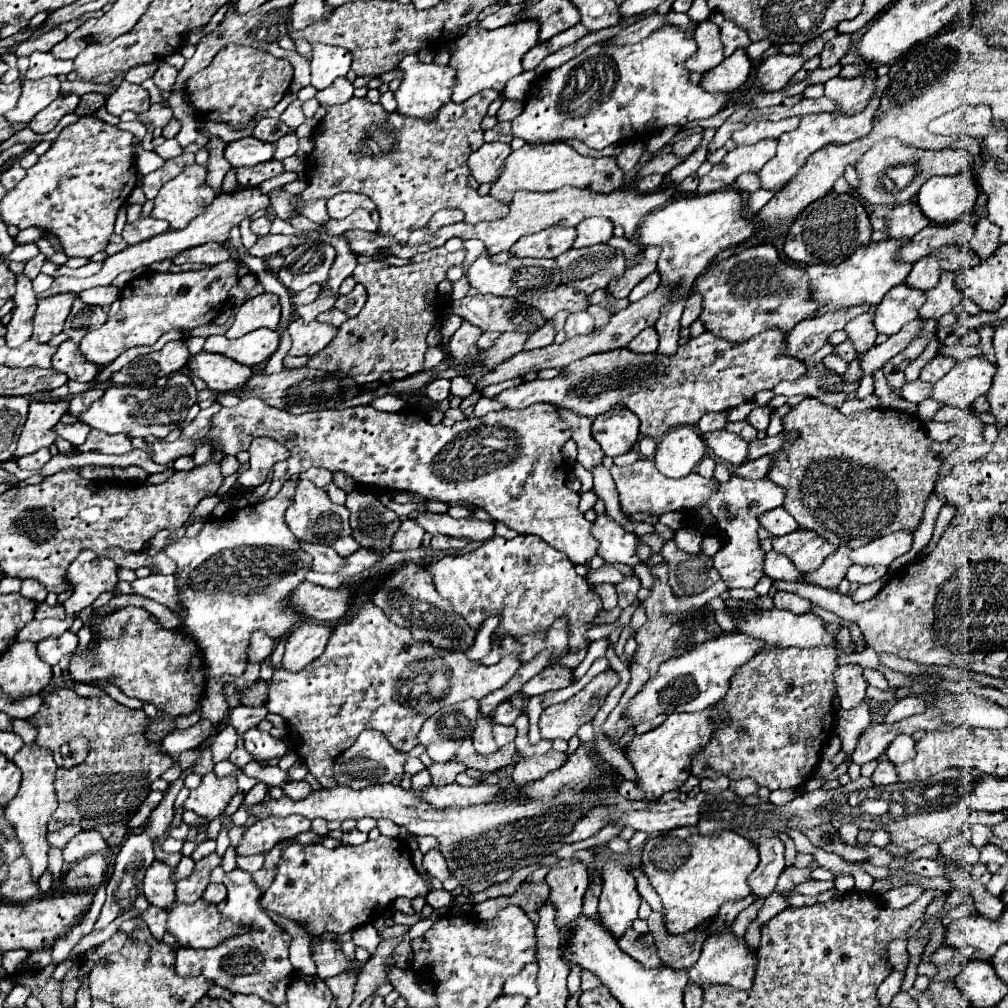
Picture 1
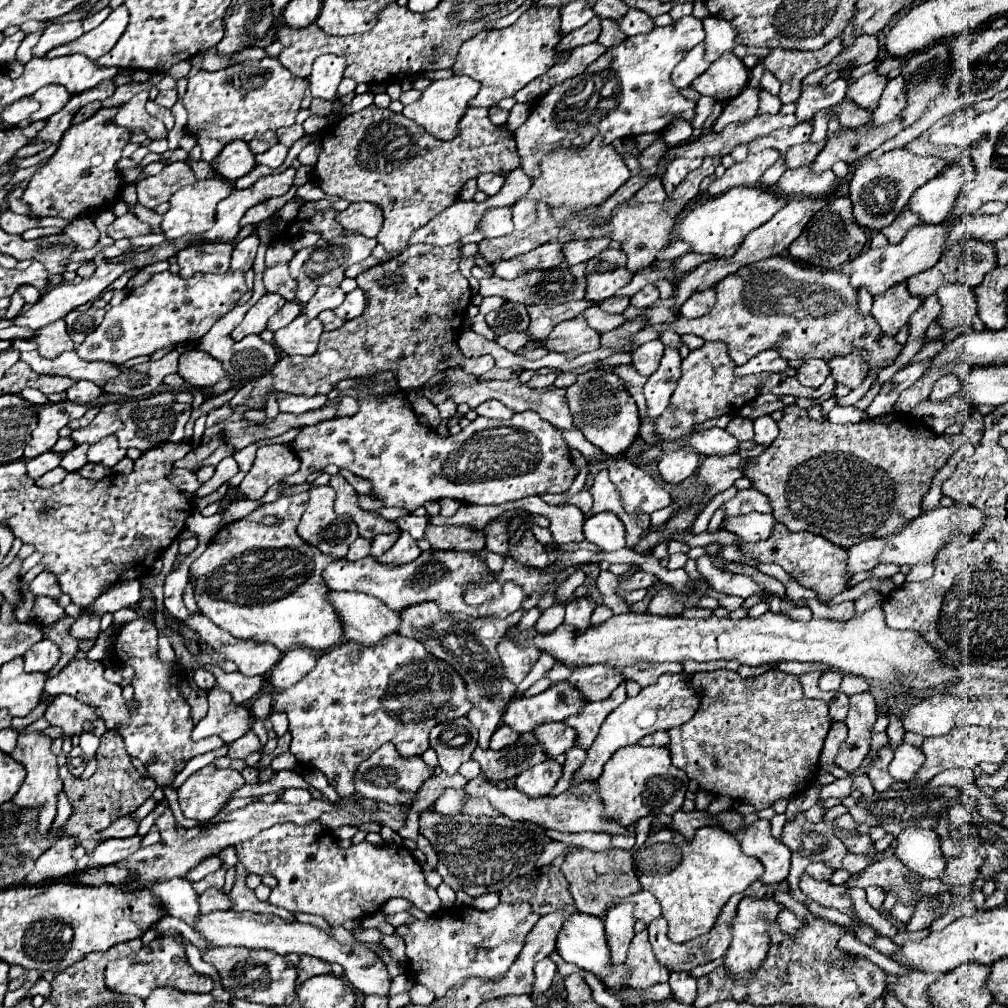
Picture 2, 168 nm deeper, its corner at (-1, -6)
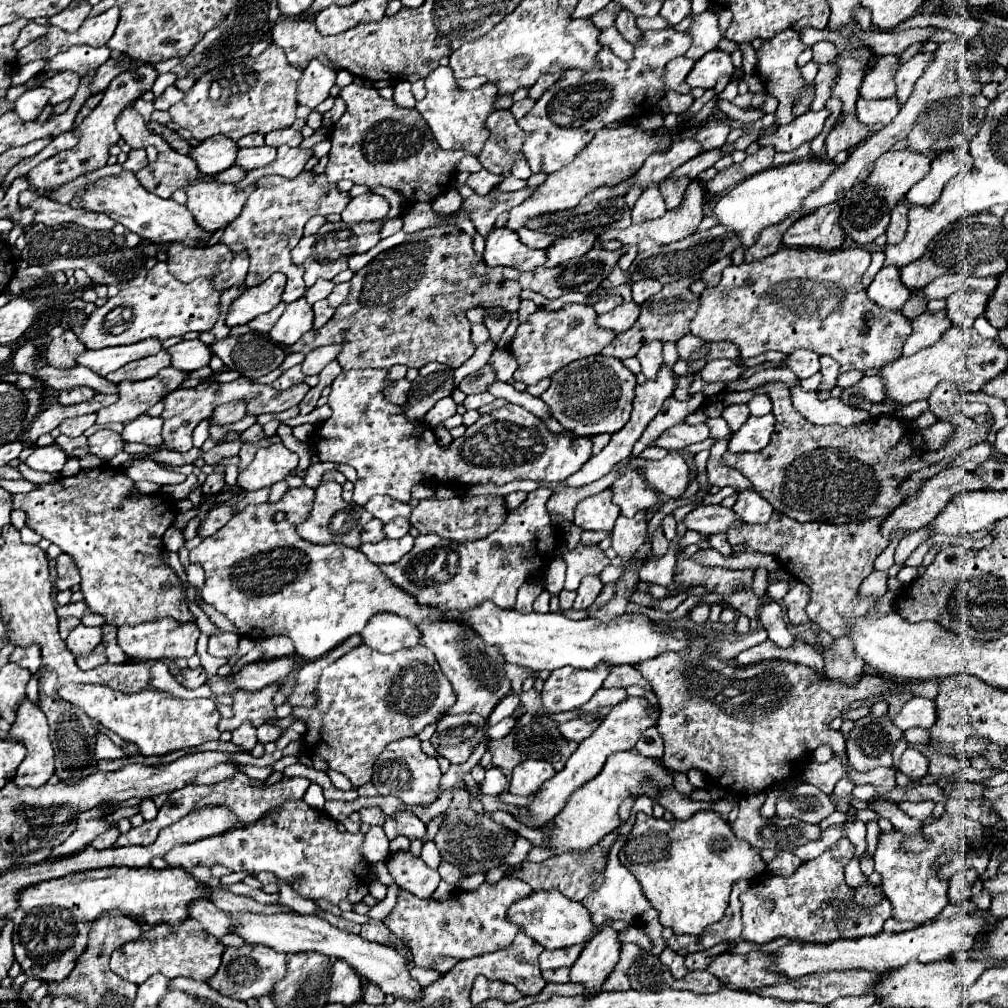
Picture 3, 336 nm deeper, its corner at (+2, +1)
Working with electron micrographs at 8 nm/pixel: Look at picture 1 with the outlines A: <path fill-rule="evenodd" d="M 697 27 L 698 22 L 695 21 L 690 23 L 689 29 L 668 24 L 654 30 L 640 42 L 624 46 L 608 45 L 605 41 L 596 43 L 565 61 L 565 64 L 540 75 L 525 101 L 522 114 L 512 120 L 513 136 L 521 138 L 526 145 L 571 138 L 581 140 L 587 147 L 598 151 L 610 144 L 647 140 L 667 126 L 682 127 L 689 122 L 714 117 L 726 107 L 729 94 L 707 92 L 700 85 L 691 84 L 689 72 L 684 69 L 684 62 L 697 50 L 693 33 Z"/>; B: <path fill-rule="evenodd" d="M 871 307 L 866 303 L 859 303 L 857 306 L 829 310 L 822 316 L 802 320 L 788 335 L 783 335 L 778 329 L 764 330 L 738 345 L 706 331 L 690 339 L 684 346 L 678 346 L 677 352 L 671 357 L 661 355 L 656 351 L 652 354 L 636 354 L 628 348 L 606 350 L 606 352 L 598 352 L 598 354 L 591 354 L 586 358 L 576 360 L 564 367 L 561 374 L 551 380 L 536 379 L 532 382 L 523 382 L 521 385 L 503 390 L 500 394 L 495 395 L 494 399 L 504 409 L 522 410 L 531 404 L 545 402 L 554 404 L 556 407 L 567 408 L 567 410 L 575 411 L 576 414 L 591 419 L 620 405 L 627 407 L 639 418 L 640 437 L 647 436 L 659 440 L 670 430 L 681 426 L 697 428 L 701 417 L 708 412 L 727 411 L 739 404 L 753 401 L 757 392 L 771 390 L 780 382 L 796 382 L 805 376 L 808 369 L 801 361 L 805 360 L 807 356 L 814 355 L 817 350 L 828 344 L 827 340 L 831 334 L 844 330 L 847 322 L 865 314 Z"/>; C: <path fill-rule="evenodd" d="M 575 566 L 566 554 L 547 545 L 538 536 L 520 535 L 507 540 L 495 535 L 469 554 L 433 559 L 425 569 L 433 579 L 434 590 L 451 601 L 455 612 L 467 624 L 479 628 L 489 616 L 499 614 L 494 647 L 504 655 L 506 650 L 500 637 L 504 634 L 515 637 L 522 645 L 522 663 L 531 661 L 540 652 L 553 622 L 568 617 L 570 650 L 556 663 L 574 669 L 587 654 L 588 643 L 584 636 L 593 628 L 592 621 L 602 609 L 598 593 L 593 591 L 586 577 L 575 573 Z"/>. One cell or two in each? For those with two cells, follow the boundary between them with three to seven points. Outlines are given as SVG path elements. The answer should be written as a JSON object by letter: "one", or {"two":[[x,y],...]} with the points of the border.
{"A":"one","B":{"two":[[786,335],[784,339],[786,352],[800,361]]},"C":"one"}

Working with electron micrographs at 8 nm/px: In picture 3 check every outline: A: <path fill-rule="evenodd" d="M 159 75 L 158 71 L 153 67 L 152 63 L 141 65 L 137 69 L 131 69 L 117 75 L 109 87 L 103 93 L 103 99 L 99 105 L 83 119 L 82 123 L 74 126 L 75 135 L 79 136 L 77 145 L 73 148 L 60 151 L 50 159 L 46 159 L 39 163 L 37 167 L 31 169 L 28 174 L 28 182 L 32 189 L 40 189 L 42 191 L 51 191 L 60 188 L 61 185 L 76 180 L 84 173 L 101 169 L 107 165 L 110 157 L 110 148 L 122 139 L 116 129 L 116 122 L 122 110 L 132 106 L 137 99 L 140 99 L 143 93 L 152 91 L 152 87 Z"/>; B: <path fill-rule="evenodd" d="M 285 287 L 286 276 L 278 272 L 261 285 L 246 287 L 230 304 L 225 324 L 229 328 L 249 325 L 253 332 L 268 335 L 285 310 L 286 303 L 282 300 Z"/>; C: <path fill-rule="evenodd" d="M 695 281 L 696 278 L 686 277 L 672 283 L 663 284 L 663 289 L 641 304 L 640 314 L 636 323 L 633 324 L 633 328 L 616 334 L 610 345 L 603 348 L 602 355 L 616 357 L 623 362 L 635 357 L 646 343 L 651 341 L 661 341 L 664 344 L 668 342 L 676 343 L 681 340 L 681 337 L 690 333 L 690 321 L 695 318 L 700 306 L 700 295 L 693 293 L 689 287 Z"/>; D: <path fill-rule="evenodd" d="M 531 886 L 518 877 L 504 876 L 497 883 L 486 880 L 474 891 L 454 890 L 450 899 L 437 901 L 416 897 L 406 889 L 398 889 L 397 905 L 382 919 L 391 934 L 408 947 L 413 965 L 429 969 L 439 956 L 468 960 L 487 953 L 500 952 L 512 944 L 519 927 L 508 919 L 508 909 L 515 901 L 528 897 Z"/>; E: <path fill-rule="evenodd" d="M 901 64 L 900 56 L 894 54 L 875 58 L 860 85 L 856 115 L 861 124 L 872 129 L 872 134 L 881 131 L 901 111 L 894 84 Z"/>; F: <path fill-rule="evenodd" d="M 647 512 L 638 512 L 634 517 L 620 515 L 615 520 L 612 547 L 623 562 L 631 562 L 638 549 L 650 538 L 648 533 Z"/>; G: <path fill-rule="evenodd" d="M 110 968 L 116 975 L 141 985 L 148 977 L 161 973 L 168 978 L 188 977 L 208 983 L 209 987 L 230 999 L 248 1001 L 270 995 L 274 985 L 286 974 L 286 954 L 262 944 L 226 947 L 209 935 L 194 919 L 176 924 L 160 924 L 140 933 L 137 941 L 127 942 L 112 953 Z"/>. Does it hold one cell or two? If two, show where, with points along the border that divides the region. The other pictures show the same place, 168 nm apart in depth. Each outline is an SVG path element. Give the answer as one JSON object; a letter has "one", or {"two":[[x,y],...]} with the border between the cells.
{"A":"one","B":{"two":[[282,300],[267,312],[258,314],[245,324]]},"C":"one","D":"one","E":{"two":[[894,96],[878,99],[861,98]]},"F":"one","G":{"two":[[226,947],[222,953],[218,968],[205,981]]}}

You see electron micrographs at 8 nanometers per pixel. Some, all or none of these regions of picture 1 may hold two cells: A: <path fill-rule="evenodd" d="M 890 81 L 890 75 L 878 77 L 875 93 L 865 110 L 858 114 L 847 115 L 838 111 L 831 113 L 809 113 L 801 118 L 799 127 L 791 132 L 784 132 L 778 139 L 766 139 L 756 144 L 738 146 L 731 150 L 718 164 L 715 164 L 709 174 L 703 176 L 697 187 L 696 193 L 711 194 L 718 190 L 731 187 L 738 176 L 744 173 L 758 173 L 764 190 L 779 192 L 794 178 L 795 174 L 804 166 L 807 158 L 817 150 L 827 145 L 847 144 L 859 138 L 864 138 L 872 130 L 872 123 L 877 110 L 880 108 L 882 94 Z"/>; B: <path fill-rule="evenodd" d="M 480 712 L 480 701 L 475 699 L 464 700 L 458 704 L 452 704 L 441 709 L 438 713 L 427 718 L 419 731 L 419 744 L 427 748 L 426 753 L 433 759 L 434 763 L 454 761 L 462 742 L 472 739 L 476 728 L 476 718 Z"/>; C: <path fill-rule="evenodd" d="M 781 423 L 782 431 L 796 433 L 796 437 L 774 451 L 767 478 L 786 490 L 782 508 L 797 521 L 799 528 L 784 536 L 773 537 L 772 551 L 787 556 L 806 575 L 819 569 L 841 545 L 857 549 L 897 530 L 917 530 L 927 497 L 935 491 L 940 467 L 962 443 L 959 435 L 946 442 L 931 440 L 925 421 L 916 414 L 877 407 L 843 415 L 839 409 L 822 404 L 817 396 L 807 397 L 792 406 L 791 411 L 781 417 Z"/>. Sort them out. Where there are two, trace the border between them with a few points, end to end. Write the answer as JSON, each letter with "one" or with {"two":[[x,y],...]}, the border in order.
{"A":{"two":[[778,139],[775,146],[775,154],[758,173]]},"B":"one","C":{"two":[[799,527],[813,529],[836,547]]}}

